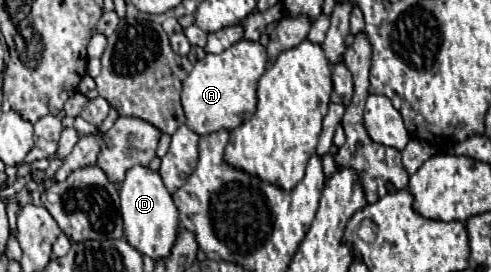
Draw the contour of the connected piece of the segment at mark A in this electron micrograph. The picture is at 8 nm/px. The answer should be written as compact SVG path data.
M240 40L220 54L206 54L202 60L198 60L194 64L194 70L182 82L182 106L186 112L186 126L192 132L196 132L198 136L216 132L220 128L232 130L232 128L240 126L244 120L248 120L256 112L258 80L266 72L266 66L268 66L266 48L260 42L252 42L252 40Z

